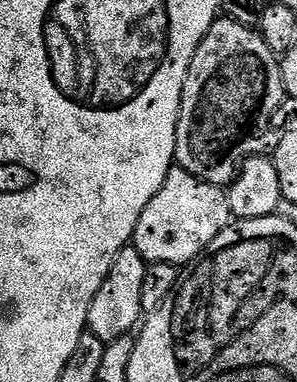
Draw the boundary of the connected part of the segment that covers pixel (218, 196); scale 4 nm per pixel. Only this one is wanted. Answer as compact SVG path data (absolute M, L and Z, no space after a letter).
M174 165L167 173L159 193L151 197L147 209L143 209L143 217L139 217L139 225L135 229L131 240L131 246L145 259L146 263L172 263L174 265L188 265L201 256L223 233L223 229L231 222L231 212L229 209L229 197L226 188L216 187L191 173L187 169Z

